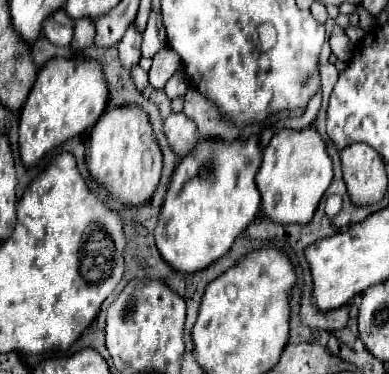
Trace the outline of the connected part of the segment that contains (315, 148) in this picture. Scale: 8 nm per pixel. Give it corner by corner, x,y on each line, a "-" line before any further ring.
313,126
303,130
279,130
263,150
263,162
255,178
261,192
261,212
277,224
307,224
331,180
331,158
325,140

